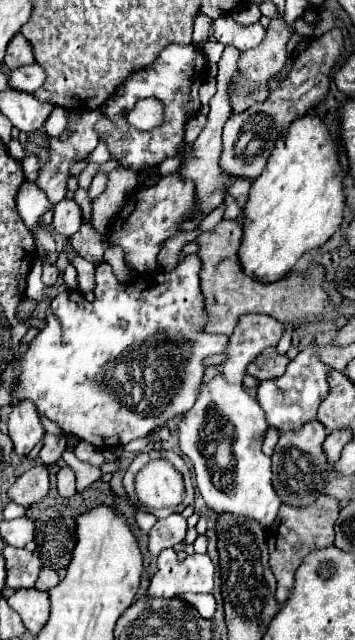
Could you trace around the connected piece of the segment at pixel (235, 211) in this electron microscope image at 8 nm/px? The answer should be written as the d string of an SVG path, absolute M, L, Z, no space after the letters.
M227 193L223 195L223 205L225 205L223 219L233 219L233 221L237 221L237 223L243 221L243 211L241 211L241 207L239 207L233 199L229 199Z

